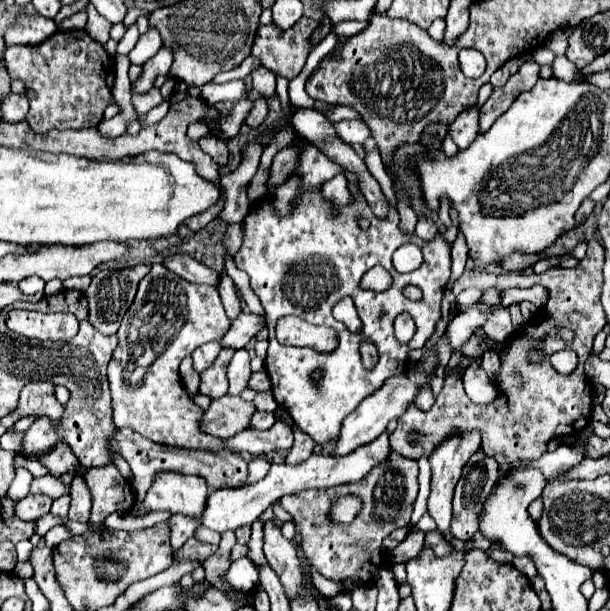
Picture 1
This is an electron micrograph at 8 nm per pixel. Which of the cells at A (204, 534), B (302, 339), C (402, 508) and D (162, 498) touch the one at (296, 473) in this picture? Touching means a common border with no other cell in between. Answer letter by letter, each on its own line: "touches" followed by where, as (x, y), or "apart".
A: touches (210, 528)
B: apart
C: touches (338, 484)
D: touches (206, 505)

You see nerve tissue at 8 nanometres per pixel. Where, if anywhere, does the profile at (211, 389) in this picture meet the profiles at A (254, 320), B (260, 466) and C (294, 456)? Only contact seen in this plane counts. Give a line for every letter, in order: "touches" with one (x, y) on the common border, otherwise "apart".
A: touches (229, 347)
B: apart
C: apart

